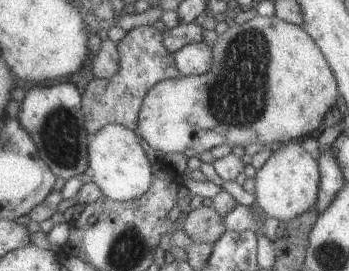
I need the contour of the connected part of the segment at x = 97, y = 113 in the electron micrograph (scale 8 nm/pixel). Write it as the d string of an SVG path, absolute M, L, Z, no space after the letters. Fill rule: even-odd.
M150 25L138 26L126 31L124 38L118 42L120 54L120 70L112 80L101 79L98 76L91 81L84 92L84 105L89 132L94 136L108 124L125 126L136 129L138 114L141 110L143 98L149 88L157 82L182 78L172 52L164 46L164 34Z

